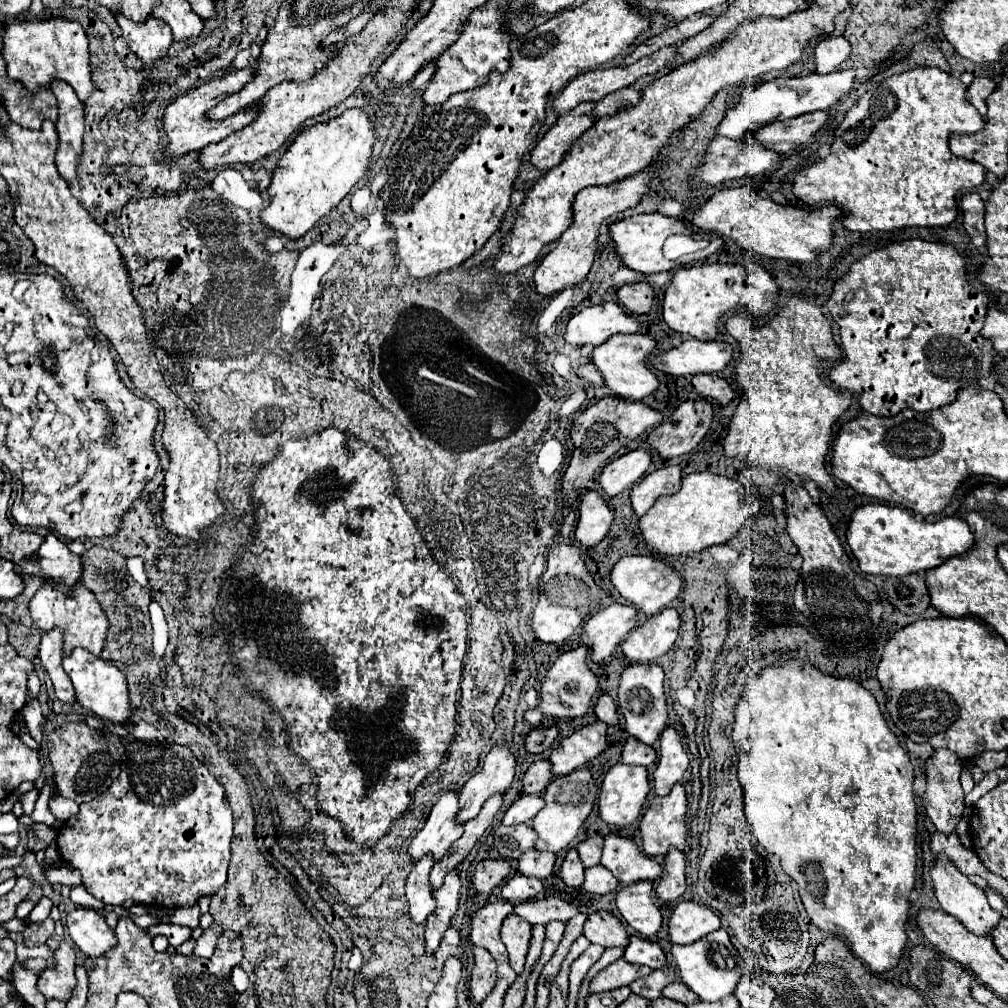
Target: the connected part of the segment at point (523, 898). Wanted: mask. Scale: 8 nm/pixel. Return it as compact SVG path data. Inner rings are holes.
M516 874L502 886L502 898L510 904L520 904L538 898L544 892L544 884L538 878L528 878L522 874Z

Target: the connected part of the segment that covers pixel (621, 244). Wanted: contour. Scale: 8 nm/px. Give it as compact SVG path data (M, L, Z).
M654 212L654 214L638 214L638 216L632 216L632 218L618 220L618 222L614 222L610 226L610 234L612 234L612 240L616 244L616 252L618 252L620 260L628 268L632 268L636 272L642 272L642 274L656 274L656 272L664 272L664 270L674 270L674 268L684 266L684 264L690 264L690 262L702 262L710 254L714 254L718 250L724 250L724 242L722 240L712 240L706 250L700 250L696 254L690 254L690 256L686 256L686 260L666 260L664 254L662 254L664 240L668 236L672 236L672 234L688 234L688 228L684 226L684 222L680 218L664 216L660 212Z

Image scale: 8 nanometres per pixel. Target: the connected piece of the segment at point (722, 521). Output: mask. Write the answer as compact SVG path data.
M696 472L682 478L682 488L676 494L660 496L654 508L640 518L642 536L660 556L702 552L714 544L732 540L744 522L760 512L760 504L750 500L738 480L718 476L712 472Z

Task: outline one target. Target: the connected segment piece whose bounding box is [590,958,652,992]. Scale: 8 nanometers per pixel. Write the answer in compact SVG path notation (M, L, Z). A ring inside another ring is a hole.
M624 958L612 962L608 968L604 968L592 982L590 982L590 992L610 992L620 986L632 984L636 978L648 976L652 968L648 966L636 966L628 964Z

